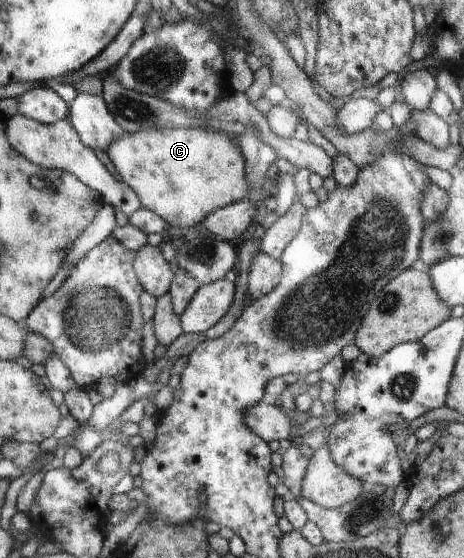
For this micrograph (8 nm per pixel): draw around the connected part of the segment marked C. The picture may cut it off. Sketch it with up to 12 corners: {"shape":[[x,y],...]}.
{"shape":[[211,128],[144,129],[106,155],[176,229],[251,189]]}

